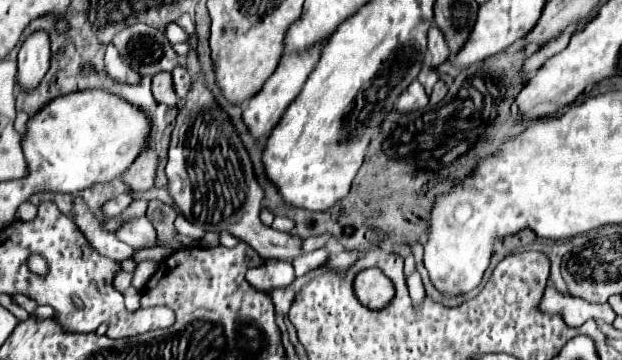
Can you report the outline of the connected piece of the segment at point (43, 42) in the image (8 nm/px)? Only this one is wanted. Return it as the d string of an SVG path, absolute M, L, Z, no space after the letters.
M37 31L31 37L27 37L17 57L17 69L19 69L17 87L21 91L29 93L41 83L41 77L45 77L49 69L49 57L51 57L51 51L49 51L47 33Z

